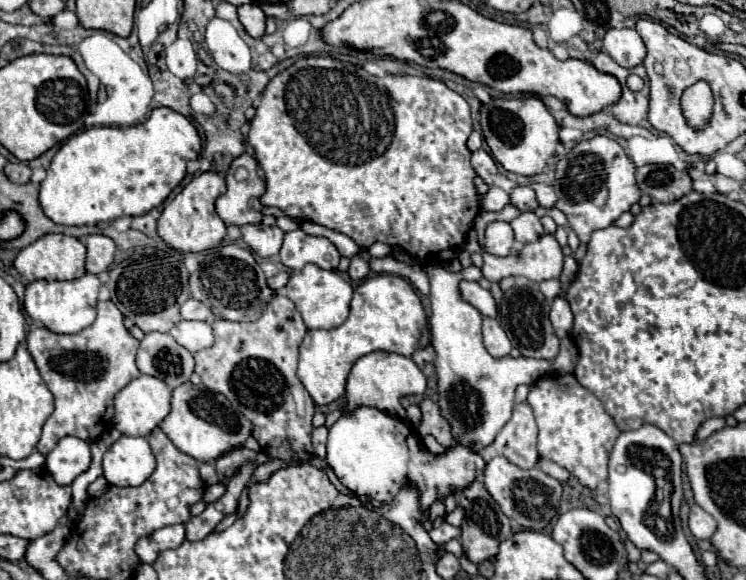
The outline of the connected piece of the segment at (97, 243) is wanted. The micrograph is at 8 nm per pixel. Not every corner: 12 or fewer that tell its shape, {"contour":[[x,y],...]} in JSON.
{"contour":[[104,234],[84,238],[88,272],[112,266],[116,244]]}

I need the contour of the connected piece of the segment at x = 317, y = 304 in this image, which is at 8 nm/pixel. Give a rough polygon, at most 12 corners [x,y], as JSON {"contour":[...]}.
{"contour":[[314,264],[292,272],[286,296],[310,330],[348,318],[352,286]]}

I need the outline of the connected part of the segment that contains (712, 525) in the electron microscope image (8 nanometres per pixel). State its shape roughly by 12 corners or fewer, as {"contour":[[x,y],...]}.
{"contour":[[698,504],[690,506],[688,526],[698,540],[716,532],[716,520]]}

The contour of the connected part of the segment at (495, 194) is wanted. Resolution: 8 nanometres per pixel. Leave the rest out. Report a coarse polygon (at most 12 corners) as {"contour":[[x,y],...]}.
{"contour":[[490,188],[482,198],[482,210],[500,212],[510,194]]}

